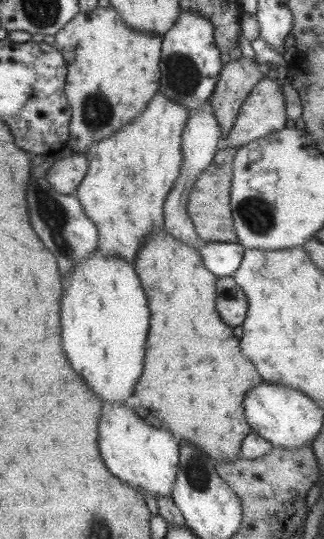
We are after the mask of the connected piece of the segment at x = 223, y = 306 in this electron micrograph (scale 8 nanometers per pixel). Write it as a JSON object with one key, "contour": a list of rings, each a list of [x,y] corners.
{"contour":[[[232,277],[216,279],[216,312],[226,326],[234,328],[241,325],[247,311],[247,302],[242,289]]]}

